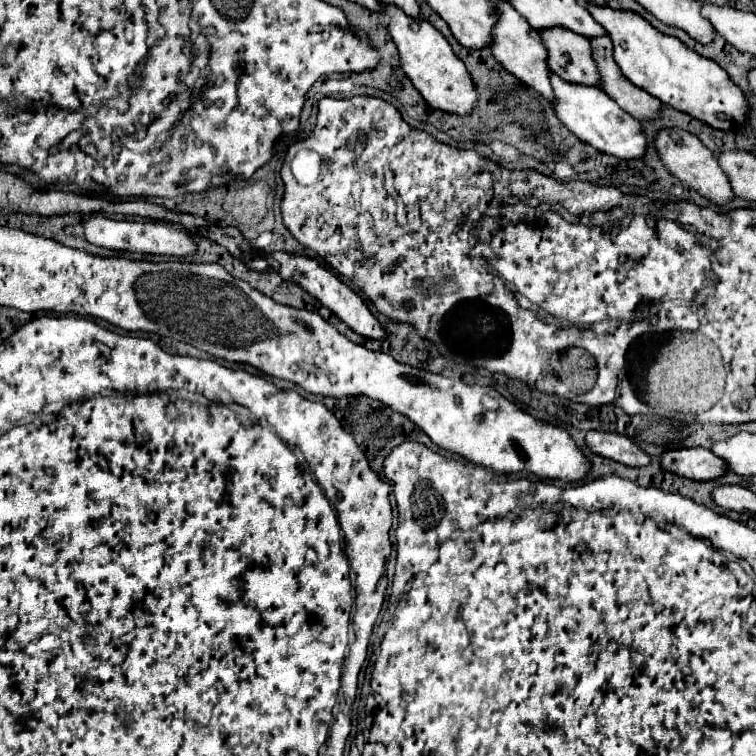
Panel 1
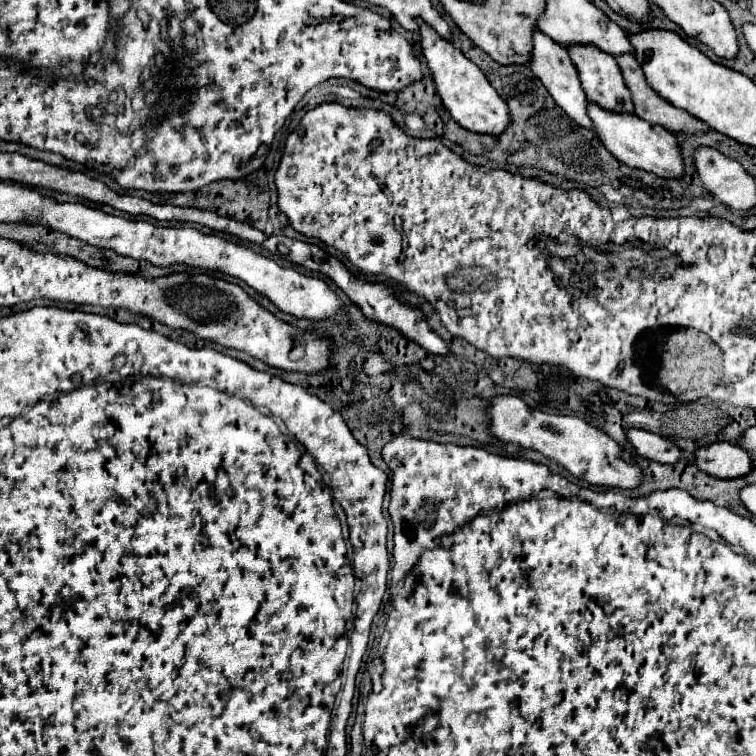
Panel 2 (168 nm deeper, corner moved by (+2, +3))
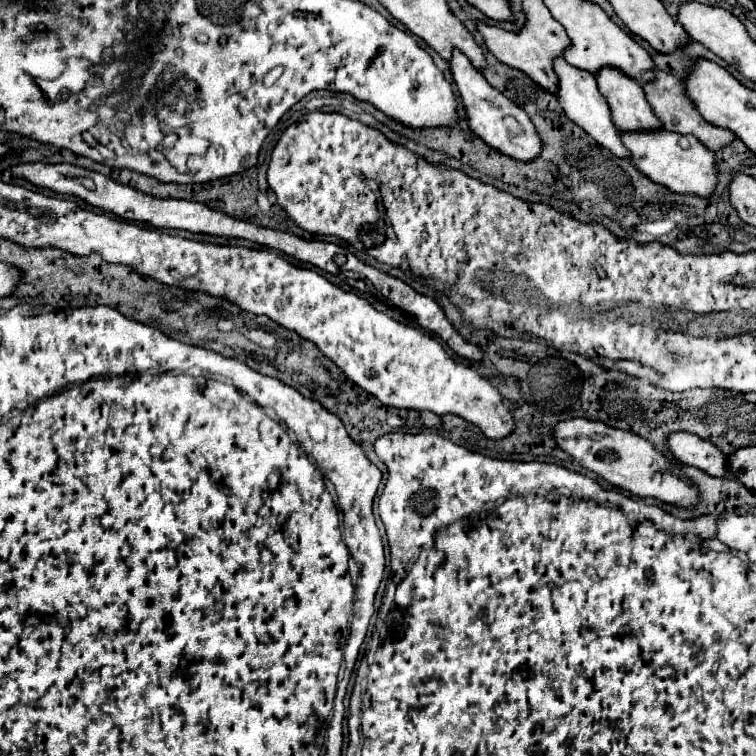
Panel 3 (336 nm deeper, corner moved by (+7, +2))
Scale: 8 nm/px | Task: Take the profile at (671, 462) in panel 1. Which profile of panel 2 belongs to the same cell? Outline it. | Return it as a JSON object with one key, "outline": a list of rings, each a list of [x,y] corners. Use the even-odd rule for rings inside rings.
{"outline":[[[715,442],[699,448],[695,462],[701,466],[701,470],[717,478],[741,478],[753,470],[749,452],[729,442]]]}

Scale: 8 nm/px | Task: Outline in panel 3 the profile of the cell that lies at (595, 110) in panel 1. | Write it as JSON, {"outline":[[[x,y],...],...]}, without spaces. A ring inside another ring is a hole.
{"outline":[[[648,131],[642,133],[620,133],[620,141],[630,151],[630,163],[644,173],[648,179],[658,185],[668,187],[674,193],[694,193],[700,197],[710,197],[716,185],[716,169],[714,169],[714,153],[708,151],[698,139],[692,135],[680,135],[670,131]]]}

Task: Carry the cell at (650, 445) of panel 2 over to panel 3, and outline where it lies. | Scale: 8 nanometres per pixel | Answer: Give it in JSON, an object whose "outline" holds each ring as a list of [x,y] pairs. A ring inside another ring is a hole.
{"outline":[[[670,433],[666,437],[666,445],[676,461],[698,467],[710,475],[728,477],[728,471],[724,467],[726,455],[720,453],[712,443],[702,441],[692,433]]]}

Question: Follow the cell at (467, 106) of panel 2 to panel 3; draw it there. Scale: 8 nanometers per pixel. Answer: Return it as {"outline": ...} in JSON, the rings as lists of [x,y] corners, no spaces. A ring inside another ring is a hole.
{"outline":[[[458,49],[452,51],[452,59],[448,61],[448,65],[450,65],[452,79],[458,87],[458,93],[462,97],[470,129],[486,145],[498,149],[500,153],[504,153],[508,157],[514,157],[520,161],[534,159],[540,153],[540,139],[538,139],[538,133],[534,131],[534,125],[528,119],[528,115],[518,105],[514,105],[508,97],[504,97],[500,91],[496,91],[490,83],[486,83],[484,75]]]}

